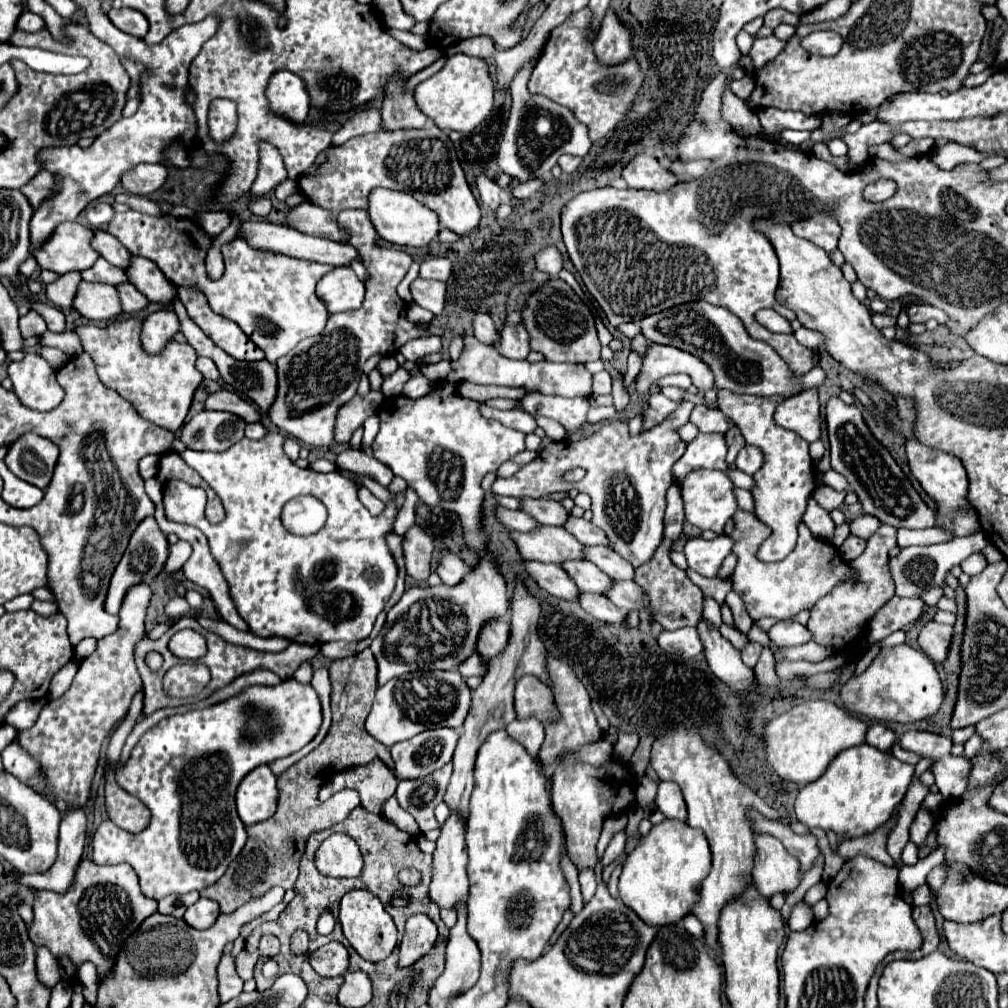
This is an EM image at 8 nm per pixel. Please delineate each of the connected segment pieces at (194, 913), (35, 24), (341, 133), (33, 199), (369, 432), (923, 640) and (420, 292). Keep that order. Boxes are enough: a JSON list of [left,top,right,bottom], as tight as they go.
[[184,898,220,930],[16,10,44,32],[332,110,380,146],[20,170,56,208],[360,414,380,451],[918,622,952,662],[410,278,446,316]]

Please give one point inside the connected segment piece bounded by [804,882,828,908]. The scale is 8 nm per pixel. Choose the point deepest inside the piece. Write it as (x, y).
(813, 895)

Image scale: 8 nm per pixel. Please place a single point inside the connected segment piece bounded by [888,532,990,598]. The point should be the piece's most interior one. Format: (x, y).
(915, 569)

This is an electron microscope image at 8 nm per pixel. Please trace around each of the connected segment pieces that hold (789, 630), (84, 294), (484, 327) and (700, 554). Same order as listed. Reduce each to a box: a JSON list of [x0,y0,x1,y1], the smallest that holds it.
[[768,620,812,648],[72,280,122,320],[472,314,498,344],[684,536,732,578]]

